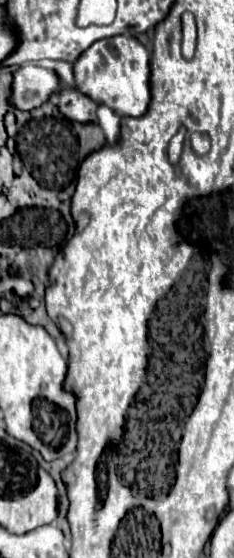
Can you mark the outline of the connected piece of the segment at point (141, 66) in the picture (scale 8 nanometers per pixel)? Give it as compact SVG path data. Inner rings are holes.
M116 35L92 43L74 61L76 89L92 101L108 105L120 117L140 117L150 105L150 53L136 37Z

